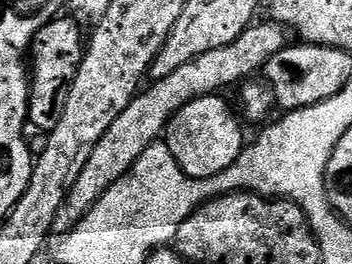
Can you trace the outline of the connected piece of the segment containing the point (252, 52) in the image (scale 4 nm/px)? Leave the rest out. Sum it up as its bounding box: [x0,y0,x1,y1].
[52,22,289,238]

